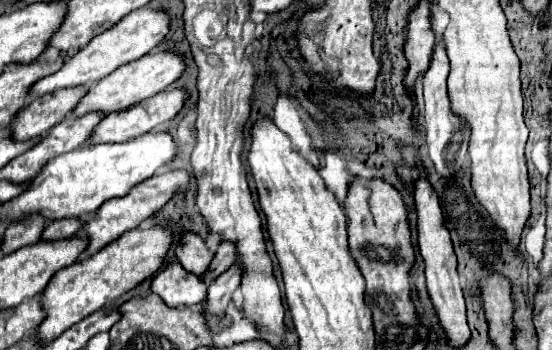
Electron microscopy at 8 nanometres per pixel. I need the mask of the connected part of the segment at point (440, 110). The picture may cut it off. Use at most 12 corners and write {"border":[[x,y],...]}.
{"border":[[436,42],[424,74],[424,130],[440,176],[466,162],[470,128],[450,112],[448,58]]}

